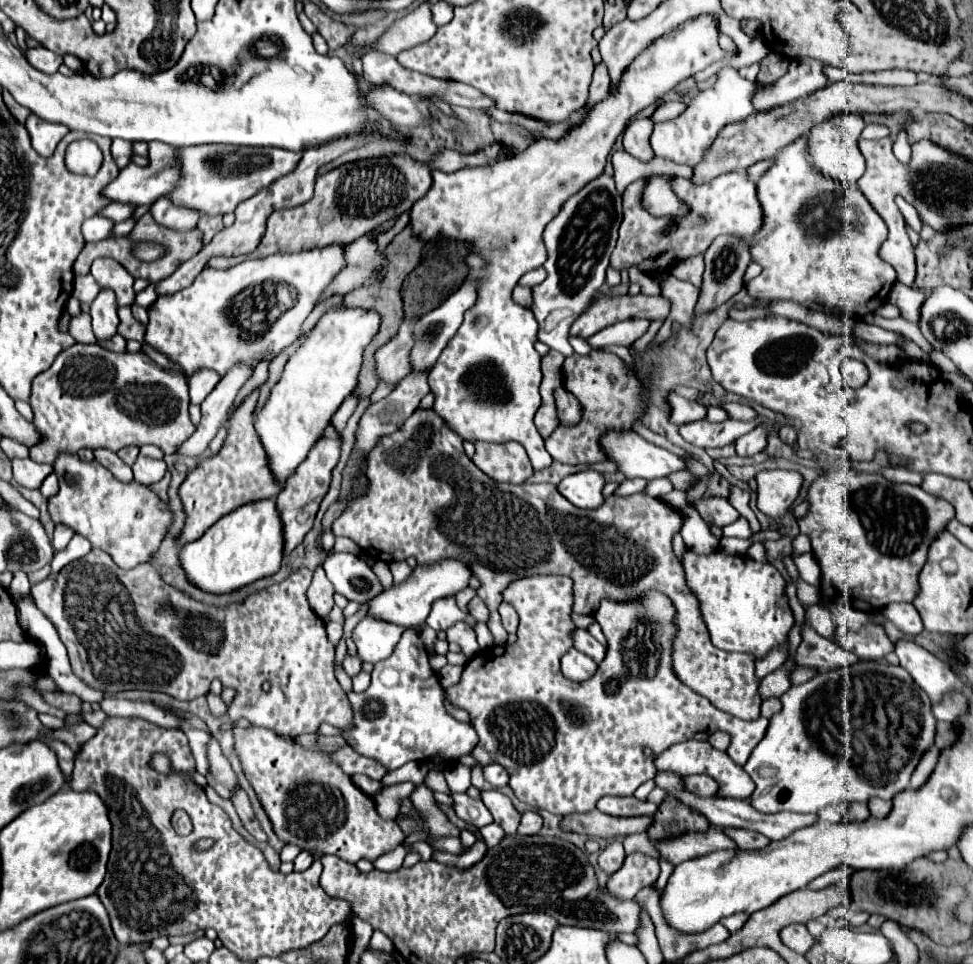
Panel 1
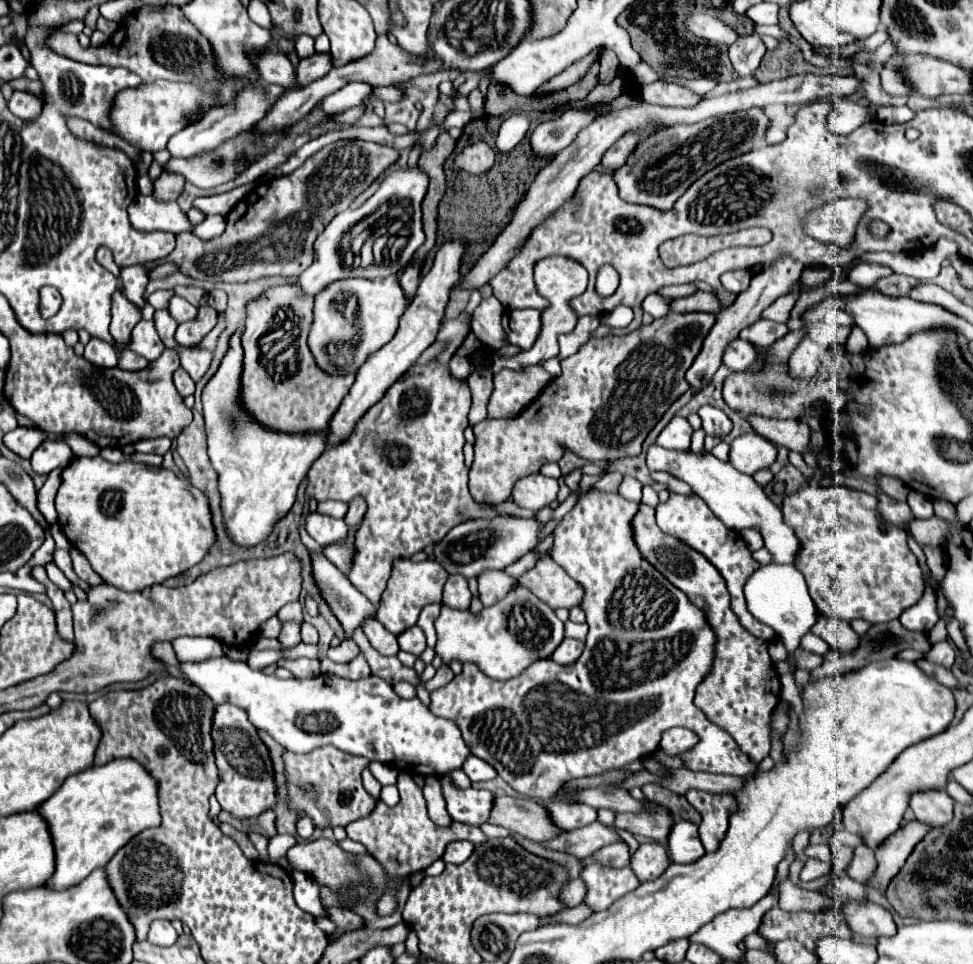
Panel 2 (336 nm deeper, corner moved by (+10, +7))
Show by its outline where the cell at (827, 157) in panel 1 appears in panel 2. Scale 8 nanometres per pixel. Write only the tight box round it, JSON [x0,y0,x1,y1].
[685,258,803,394]

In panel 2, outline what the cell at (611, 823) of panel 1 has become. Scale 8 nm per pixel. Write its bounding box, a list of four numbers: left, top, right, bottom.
[489,796,561,842]

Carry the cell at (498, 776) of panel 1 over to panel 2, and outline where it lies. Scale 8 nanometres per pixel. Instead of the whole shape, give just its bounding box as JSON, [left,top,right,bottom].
[461,754,497,782]

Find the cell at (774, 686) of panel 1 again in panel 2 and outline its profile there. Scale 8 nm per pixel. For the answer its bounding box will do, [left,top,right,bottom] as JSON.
[794,647,823,670]

